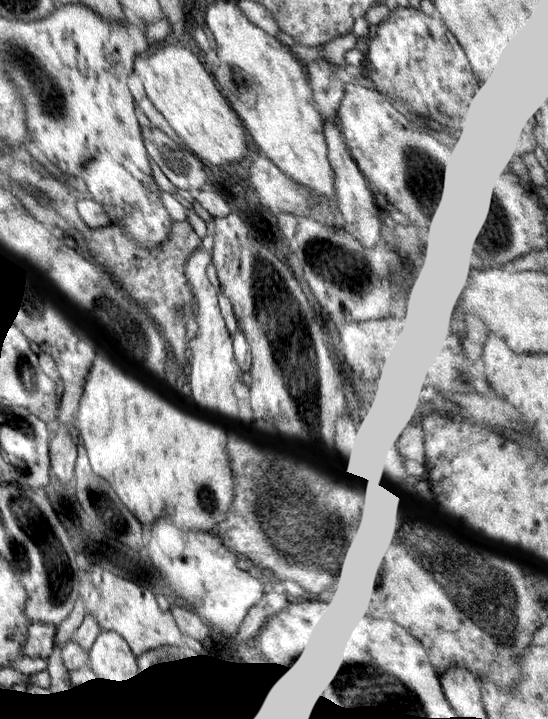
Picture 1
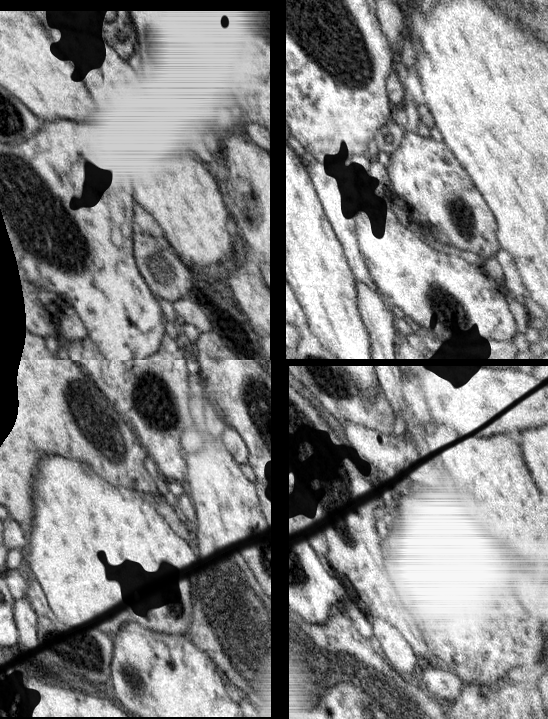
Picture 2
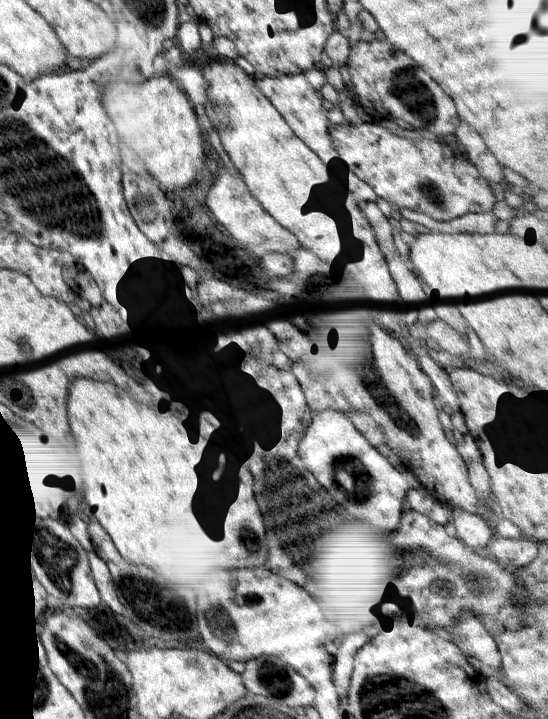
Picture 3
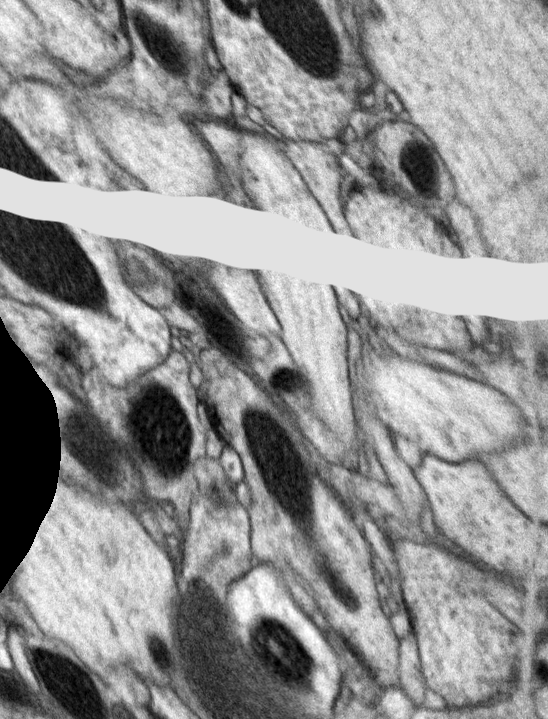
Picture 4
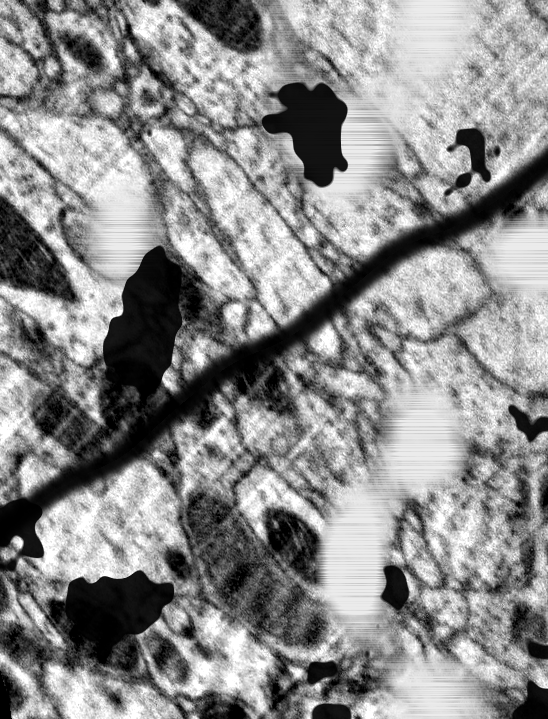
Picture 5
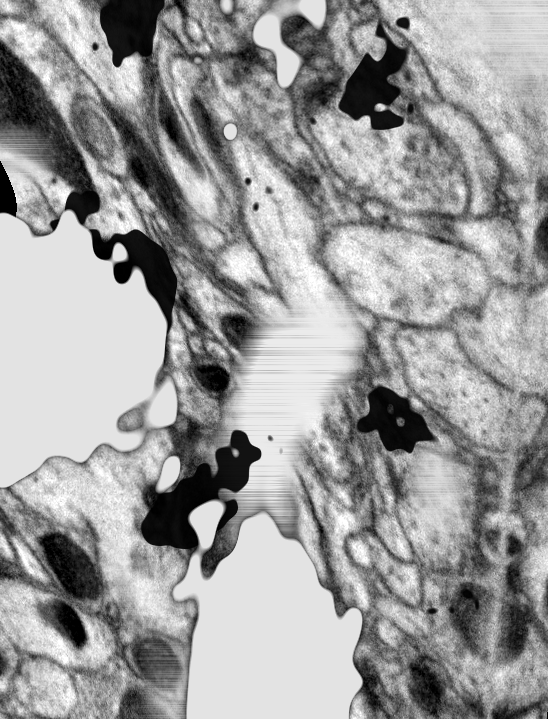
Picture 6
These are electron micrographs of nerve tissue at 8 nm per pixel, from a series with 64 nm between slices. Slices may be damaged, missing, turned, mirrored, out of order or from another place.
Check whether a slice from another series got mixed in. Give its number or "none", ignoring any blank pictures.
none

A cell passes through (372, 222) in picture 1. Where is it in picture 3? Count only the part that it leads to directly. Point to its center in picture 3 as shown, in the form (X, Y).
(409, 288)

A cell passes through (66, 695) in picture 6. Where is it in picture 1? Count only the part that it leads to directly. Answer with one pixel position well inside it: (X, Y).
(118, 668)

